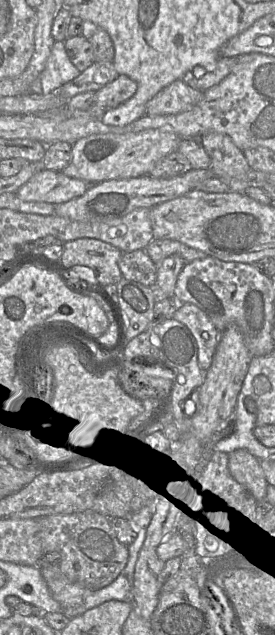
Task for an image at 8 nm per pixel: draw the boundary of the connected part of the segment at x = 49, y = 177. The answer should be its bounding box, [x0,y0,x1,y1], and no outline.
[16,169,94,204]

